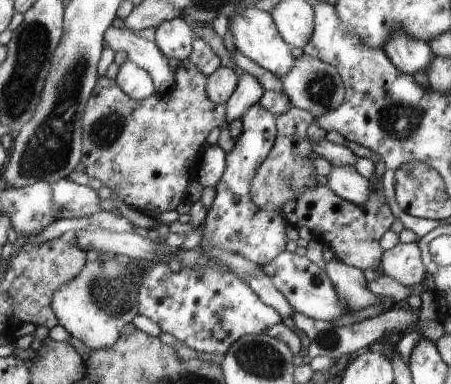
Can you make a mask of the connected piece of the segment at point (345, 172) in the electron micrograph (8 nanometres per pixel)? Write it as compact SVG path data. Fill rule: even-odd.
M353 165L336 166L327 177L328 187L343 200L363 204L373 191L369 180L363 177Z

